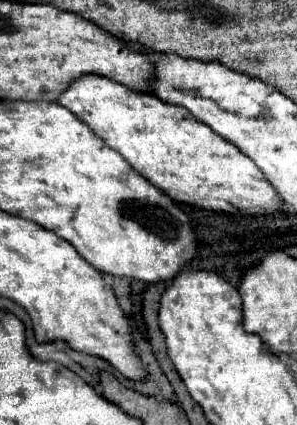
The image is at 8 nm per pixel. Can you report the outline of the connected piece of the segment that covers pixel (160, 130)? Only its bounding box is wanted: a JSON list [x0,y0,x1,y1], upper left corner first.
[57,75,281,215]

